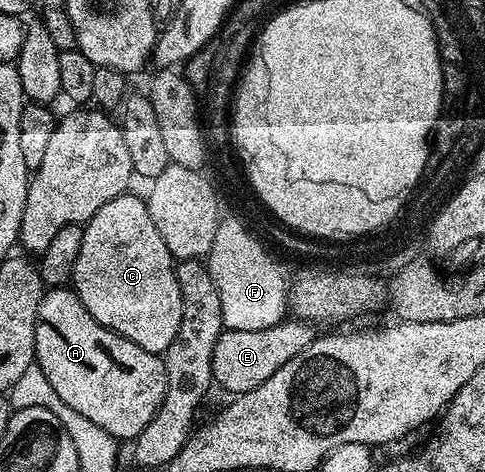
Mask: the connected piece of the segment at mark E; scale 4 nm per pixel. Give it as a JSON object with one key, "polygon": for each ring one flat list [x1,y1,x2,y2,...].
{"polygon":[[285,319,279,325,265,329,227,328,220,333,218,343,215,344,215,355,211,359,213,382,218,387,220,385,226,389,230,395,239,395,251,389,257,389,259,385,266,383,266,379,270,379,270,375,274,375,274,371,278,371,278,367,286,367,286,363,290,363,294,355,306,351,306,347,310,347,317,337,317,330,309,322,299,319]]}

